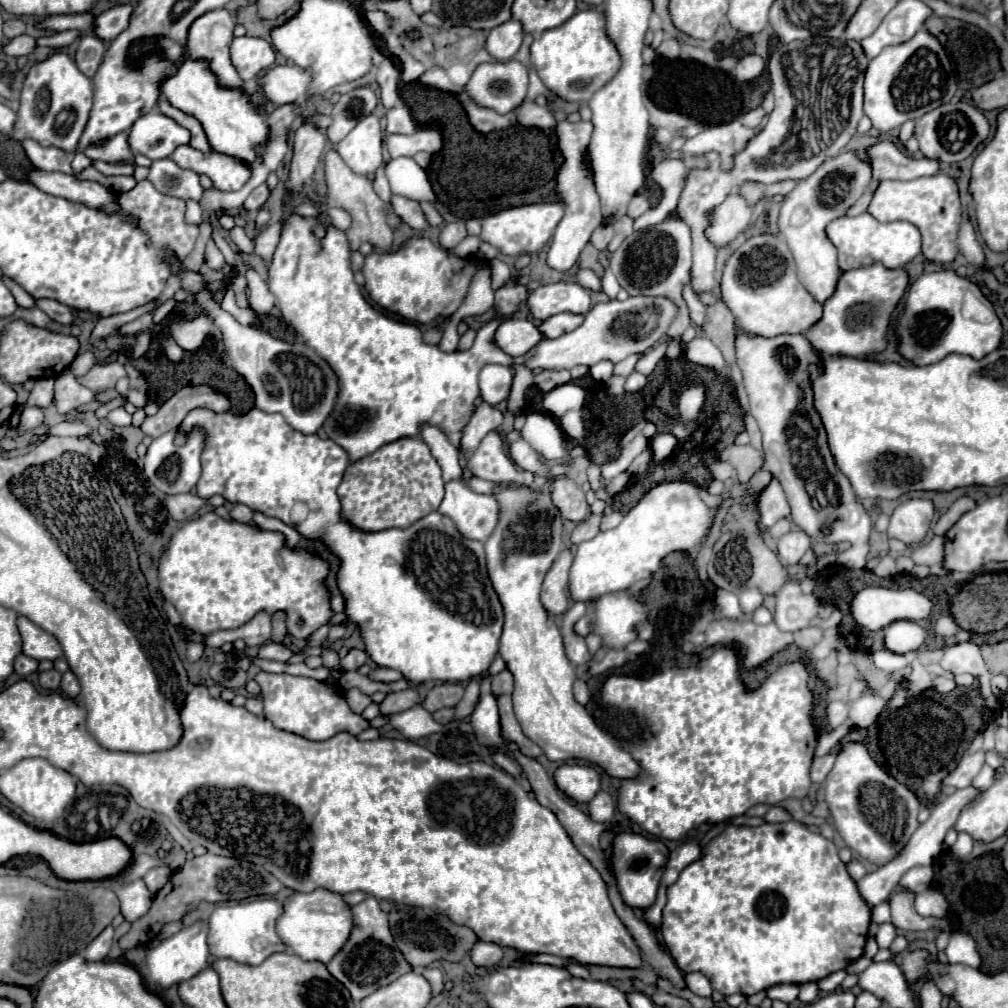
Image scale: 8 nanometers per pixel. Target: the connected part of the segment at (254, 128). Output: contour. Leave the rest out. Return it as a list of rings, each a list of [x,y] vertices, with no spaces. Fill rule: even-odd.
[[[188,58],[178,68],[178,74],[162,84],[162,94],[170,100],[172,106],[200,120],[216,152],[232,154],[234,158],[252,164],[256,158],[254,146],[256,144],[264,146],[268,140],[268,124],[266,124],[266,112],[262,102],[264,94],[260,94],[260,90],[252,96],[242,90],[224,90],[216,82],[216,76],[208,70],[206,62],[194,62],[192,58]]]

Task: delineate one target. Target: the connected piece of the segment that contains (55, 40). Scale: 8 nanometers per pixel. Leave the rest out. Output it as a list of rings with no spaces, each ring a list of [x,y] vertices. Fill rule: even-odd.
[[[59,32],[52,36],[41,37],[36,41],[37,47],[63,48],[72,44],[76,38],[80,37],[80,32]]]

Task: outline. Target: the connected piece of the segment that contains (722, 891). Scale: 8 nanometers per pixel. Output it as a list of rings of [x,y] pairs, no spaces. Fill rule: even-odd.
[[[784,822],[784,824],[762,824],[758,828],[750,826],[728,826],[720,836],[710,840],[704,848],[704,858],[688,866],[680,878],[668,886],[668,904],[664,906],[662,914],[662,928],[664,928],[664,942],[670,950],[676,966],[688,972],[702,972],[714,990],[720,994],[742,994],[752,996],[760,990],[768,990],[776,984],[804,984],[804,982],[818,982],[832,972],[844,970],[850,962],[858,960],[864,954],[868,926],[870,926],[870,906],[862,900],[856,882],[848,876],[846,864],[838,858],[838,848],[832,840],[826,840],[822,834],[808,830],[800,822]]]

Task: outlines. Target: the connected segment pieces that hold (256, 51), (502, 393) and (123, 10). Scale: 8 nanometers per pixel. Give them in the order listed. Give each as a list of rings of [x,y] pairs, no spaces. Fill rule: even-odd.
[[[234,38],[230,44],[230,58],[242,80],[256,78],[262,70],[270,68],[276,60],[274,46],[262,38]]]
[[[488,364],[480,372],[480,394],[488,404],[498,404],[508,398],[512,388],[512,368]]]
[[[120,4],[120,6],[112,6],[110,10],[102,12],[100,16],[96,16],[96,28],[94,34],[106,42],[114,40],[120,32],[124,32],[128,28],[130,16],[134,12],[132,4]]]

